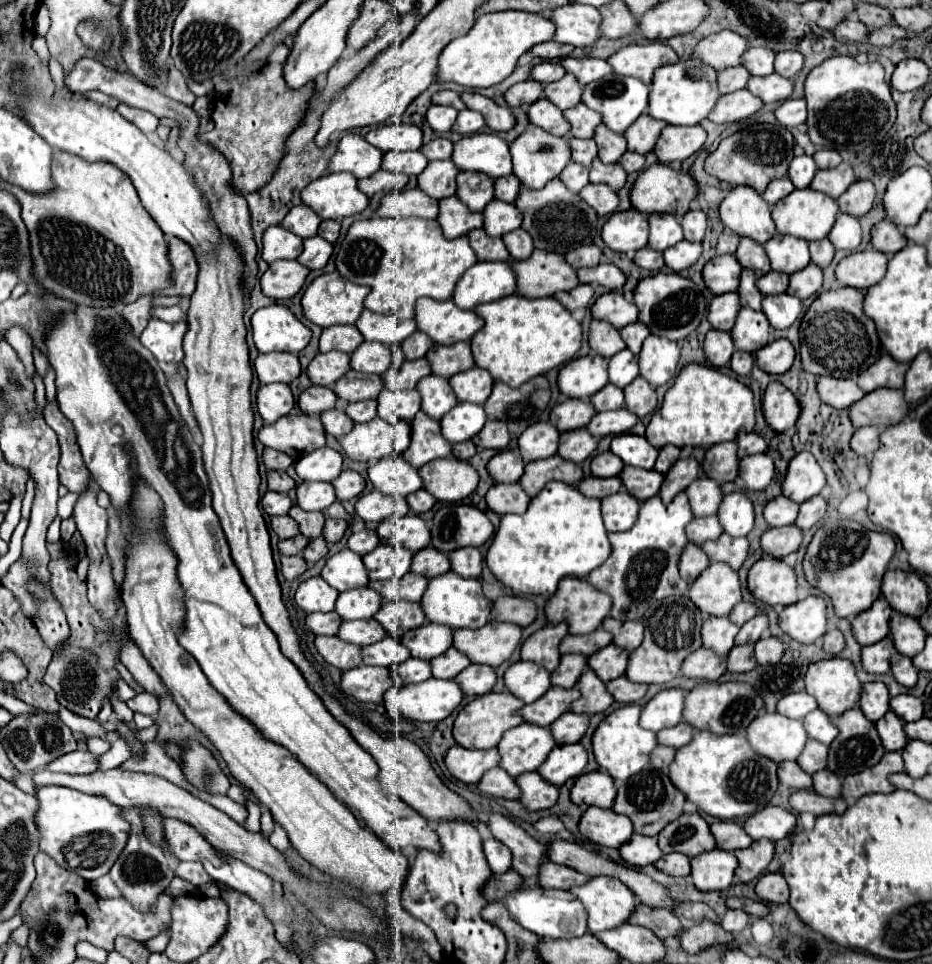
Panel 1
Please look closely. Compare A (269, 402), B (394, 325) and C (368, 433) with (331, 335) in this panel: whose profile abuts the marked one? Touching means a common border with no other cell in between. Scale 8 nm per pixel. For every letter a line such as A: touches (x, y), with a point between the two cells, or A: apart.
A: apart
B: touches (359, 331)
C: apart

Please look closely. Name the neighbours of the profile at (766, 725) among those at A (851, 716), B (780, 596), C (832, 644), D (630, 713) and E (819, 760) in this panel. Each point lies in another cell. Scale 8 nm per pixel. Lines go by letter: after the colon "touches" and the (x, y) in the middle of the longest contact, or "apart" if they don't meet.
A: apart
B: apart
C: apart
D: apart
E: touches (801, 750)

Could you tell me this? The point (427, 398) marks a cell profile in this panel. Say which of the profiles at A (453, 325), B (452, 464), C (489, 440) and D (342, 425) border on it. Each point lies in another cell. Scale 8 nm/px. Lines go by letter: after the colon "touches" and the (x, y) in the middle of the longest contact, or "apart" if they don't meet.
A: apart
B: apart
C: apart
D: apart

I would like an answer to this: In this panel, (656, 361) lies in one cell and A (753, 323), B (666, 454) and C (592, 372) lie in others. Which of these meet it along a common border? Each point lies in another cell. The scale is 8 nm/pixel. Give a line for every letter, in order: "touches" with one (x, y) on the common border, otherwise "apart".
A: apart
B: apart
C: apart

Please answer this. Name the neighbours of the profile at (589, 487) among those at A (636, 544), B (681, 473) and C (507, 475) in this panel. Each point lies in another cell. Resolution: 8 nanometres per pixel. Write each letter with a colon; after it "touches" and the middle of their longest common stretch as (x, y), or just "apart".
A: apart
B: apart
C: apart

